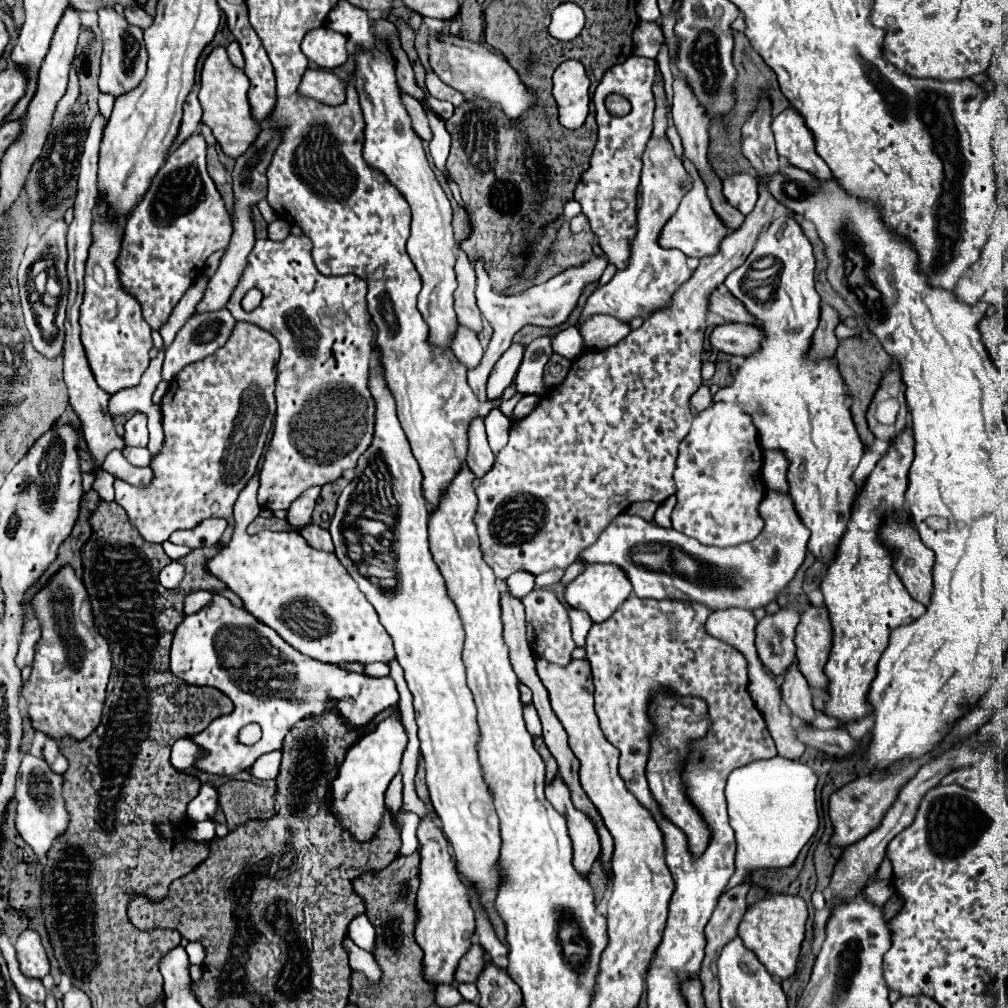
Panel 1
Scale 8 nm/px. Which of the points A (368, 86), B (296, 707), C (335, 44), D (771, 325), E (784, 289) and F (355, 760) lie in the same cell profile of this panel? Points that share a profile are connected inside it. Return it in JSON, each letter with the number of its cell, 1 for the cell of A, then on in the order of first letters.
{"A":1,"B":2,"C":3,"D":4,"E":4,"F":5}

